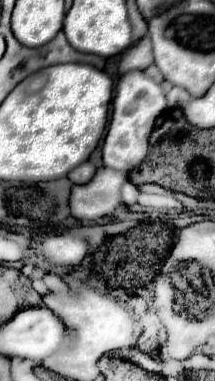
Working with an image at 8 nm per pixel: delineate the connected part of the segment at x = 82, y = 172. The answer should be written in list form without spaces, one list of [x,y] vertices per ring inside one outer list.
[[[84,162],[84,164],[80,164],[78,168],[74,168],[74,170],[68,174],[68,180],[70,180],[72,184],[88,184],[88,182],[92,180],[94,172],[96,172],[94,164]]]

